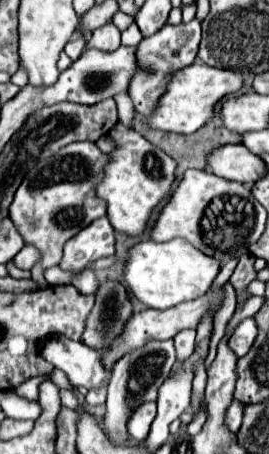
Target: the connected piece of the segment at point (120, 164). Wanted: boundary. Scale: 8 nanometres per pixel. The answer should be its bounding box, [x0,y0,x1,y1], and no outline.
[97,123,177,237]

